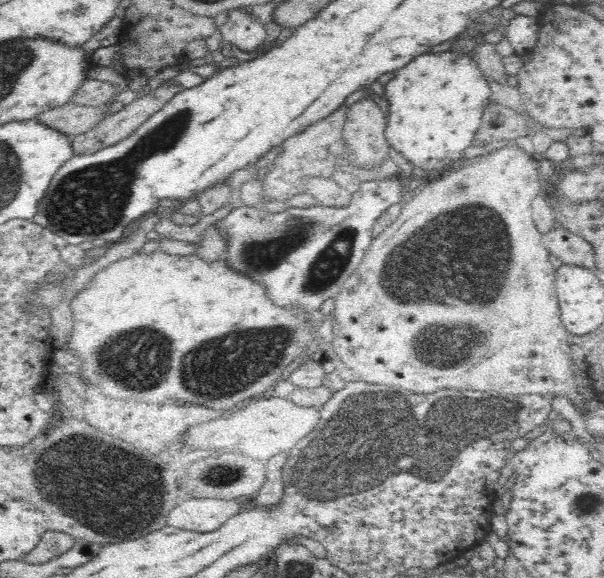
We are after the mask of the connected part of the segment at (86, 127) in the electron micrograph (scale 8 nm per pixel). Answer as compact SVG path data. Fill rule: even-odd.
M69 101L65 105L40 113L37 118L45 125L50 125L61 133L74 137L87 133L109 114L102 107L75 104Z

